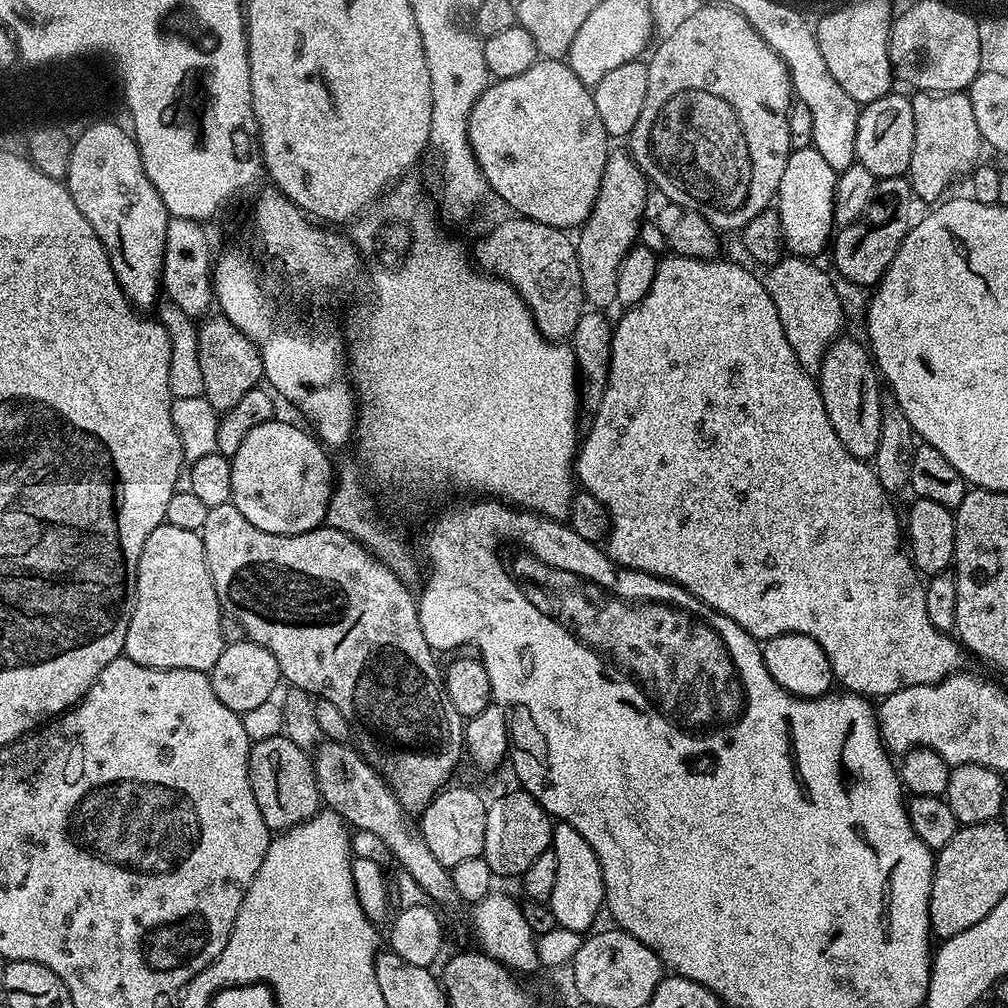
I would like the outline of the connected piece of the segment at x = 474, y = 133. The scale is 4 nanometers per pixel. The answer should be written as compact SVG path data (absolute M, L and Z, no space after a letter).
M540 58L537 59L534 66L530 66L530 70L526 70L526 74L518 74L514 78L506 78L505 80L496 80L489 83L488 88L478 98L478 102L474 102L474 110L470 110L468 142L472 147L476 164L480 167L480 172L484 175L484 180L488 183L489 189L493 193L496 191L497 198L502 203L509 204L513 208L511 211L515 215L524 216L527 220L542 222L546 226L554 226L555 228L565 230L579 229L584 221L587 220L600 189L602 170L608 161L610 151L608 143L610 143L610 137L607 130L602 126L602 118L598 118L598 110L594 106L594 98L592 97L589 85L583 84L570 71L567 63Z

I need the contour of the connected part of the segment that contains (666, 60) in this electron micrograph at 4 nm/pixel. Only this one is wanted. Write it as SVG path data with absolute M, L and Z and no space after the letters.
M701 6L693 11L686 22L679 26L674 33L665 35L657 46L652 60L647 61L648 77L650 82L646 85L646 103L642 106L642 114L638 122L634 122L634 130L626 137L626 148L632 161L642 170L642 174L665 197L665 201L677 204L678 207L697 212L715 230L736 232L747 229L752 219L758 217L770 208L775 201L778 182L782 182L782 170L786 170L788 156L794 150L790 142L790 128L788 126L788 111L794 103L792 79L788 77L788 67L770 50L770 46L756 33L756 28L750 26L746 18L735 8L707 8Z

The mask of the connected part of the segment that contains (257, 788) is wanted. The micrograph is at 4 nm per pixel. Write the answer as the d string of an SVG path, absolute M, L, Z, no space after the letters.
M282 735L262 738L249 747L250 786L254 790L258 810L262 810L262 822L266 822L269 833L287 832L321 811L322 801L316 785L316 769L313 761L308 761L308 757L307 751Z

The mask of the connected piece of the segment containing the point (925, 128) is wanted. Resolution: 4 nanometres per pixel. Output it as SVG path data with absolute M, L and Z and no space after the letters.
M967 91L916 92L911 102L914 106L914 154L910 154L906 179L917 201L936 202L959 176L967 177L976 167L981 159L982 141Z

